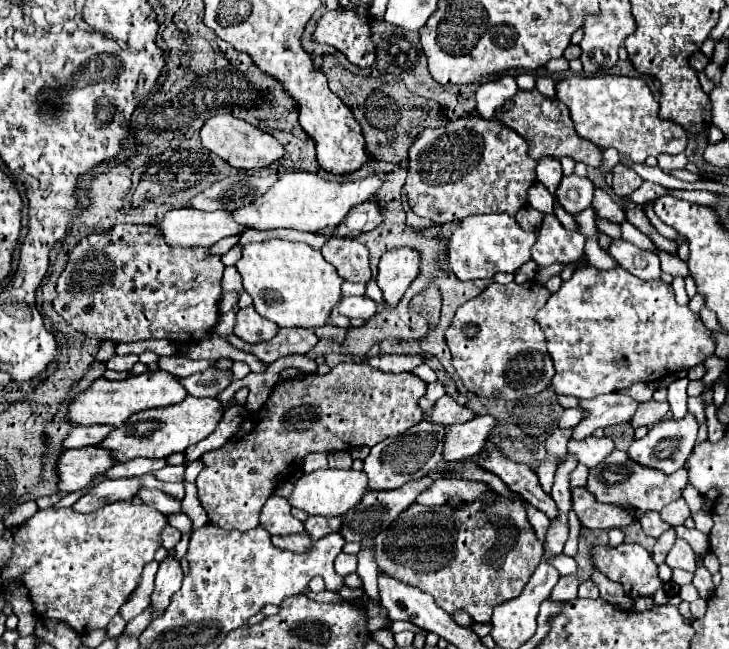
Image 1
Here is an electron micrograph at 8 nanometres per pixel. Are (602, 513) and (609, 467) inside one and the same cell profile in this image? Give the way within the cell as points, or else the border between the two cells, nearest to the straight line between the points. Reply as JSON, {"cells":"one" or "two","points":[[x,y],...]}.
{"cells":"two","points":[[586,487],[596,497],[597,501],[632,509],[635,512],[635,517],[638,518]]}

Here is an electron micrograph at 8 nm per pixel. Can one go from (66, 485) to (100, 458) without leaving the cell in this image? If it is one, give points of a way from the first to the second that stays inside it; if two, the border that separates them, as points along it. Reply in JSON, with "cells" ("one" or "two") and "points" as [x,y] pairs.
{"cells":"one","points":[[84,476]]}

